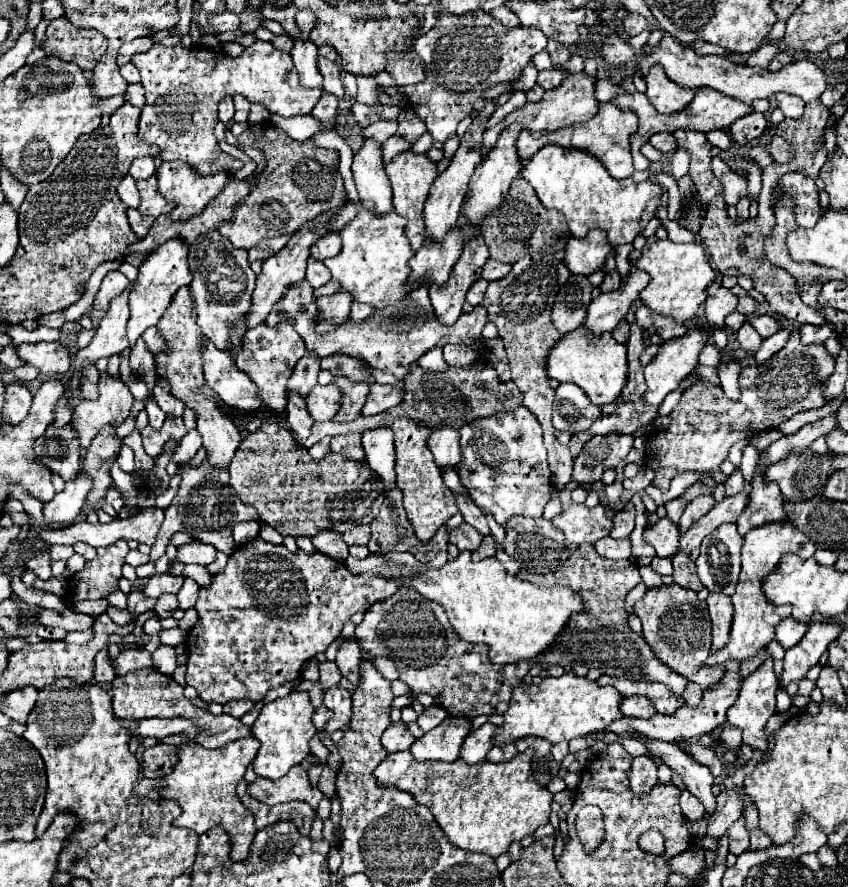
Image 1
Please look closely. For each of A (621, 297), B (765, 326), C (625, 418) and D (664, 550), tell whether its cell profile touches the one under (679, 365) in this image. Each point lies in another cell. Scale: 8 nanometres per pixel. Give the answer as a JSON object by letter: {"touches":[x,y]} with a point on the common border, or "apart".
{"A":"apart","B":"apart","C":{"touches":[649,404]},"D":"apart"}

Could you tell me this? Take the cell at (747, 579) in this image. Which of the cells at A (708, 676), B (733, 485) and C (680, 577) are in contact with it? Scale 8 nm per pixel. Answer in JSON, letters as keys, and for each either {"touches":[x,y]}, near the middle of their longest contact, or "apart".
{"A":{"touches":[705,660]},"B":"apart","C":"apart"}

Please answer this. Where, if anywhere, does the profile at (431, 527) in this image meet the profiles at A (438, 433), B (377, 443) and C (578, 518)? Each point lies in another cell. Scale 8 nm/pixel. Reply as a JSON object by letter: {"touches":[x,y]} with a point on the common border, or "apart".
{"A":{"touches":[427,444]},"B":{"touches":[395,455]},"C":"apart"}

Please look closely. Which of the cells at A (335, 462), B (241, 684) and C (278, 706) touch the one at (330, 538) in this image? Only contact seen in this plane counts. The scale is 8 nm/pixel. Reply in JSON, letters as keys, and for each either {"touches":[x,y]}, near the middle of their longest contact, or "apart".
{"A":{"touches":[329,530]},"B":{"touches":[330,557]},"C":"apart"}

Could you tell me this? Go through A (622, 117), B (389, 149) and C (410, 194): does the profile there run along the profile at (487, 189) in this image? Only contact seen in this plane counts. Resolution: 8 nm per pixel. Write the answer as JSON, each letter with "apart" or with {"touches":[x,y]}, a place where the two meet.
{"A":{"touches":[517,148]},"B":"apart","C":"apart"}

